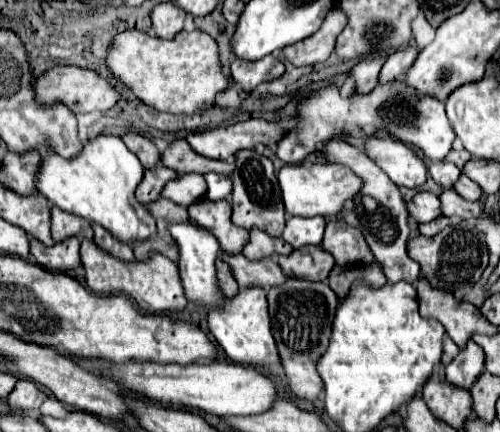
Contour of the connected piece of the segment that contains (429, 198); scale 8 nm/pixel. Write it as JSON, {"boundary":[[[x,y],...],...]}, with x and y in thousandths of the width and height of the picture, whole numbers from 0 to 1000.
{"boundary":[[[838,442],[814,470],[814,488],[822,493],[826,507],[834,507],[834,516],[866,512],[870,502],[882,502],[882,465],[878,465],[878,451],[858,447],[858,442]]]}

